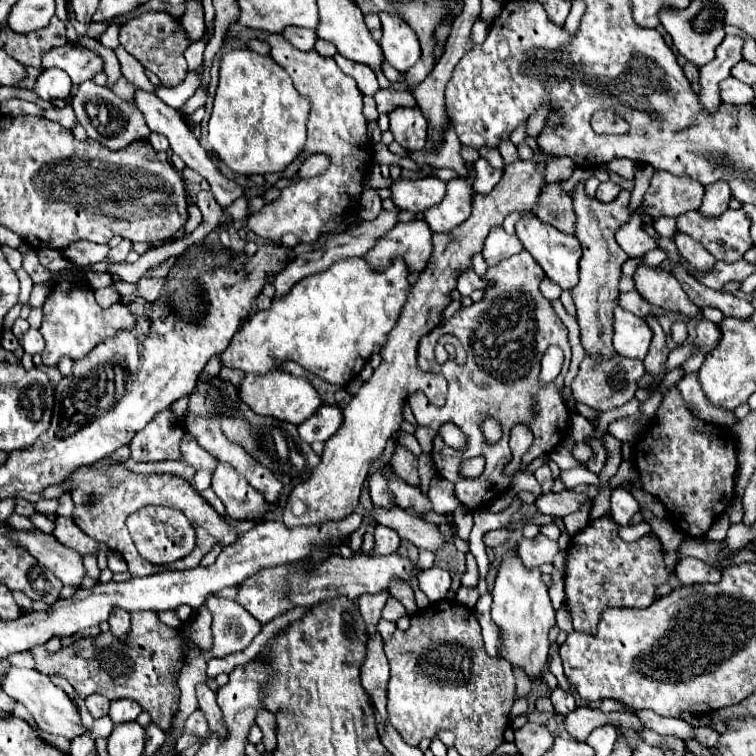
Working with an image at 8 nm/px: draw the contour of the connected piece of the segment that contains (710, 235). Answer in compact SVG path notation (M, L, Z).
M727 209L721 217L717 219L701 219L701 215L697 215L697 211L689 211L685 215L679 215L677 219L677 229L681 233L691 235L693 239L701 241L703 247L717 259L717 261L739 261L743 259L745 251L749 251L753 247L753 239L749 235L749 227L751 227L751 217L743 211L743 209Z

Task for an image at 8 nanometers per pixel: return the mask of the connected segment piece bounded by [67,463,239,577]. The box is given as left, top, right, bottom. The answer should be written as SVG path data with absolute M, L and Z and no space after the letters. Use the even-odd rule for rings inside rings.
M119 463L107 465L97 469L95 465L87 465L87 467L77 467L75 471L69 473L67 477L71 481L71 497L75 503L73 509L73 523L79 525L81 531L85 531L91 539L95 539L97 543L105 543L111 551L121 553L121 557L127 561L129 565L129 573L133 577L147 577L153 573L161 573L167 569L191 569L195 565L199 565L199 561L203 559L203 555L207 551L211 551L213 545L231 545L235 543L235 539L239 537L237 529L231 527L223 515L219 515L195 489L189 481L185 481L183 477L171 475L171 473L149 473L149 475L141 475L141 473L133 473L123 469ZM95 471L95 473L91 473ZM85 475L87 475L87 489L85 489ZM147 505L163 505L163 507L171 507L181 511L193 525L195 533L197 533L197 543L195 549L185 557L179 559L175 563L169 565L153 565L145 559L139 557L135 545L131 543L131 537L127 535L127 525L125 519L139 511L141 507Z

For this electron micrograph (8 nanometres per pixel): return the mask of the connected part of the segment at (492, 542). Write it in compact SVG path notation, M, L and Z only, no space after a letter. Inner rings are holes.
M495 529L495 531L485 533L483 541L485 541L485 545L489 545L489 547L499 547L499 545L507 543L507 541L511 539L511 535L513 535L513 533L511 533L509 529Z

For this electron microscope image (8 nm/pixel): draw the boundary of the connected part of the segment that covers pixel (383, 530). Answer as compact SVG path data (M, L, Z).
M377 525L375 527L375 545L373 545L373 551L371 555L391 555L395 553L399 547L399 535L393 533L391 529L387 527L381 527Z

